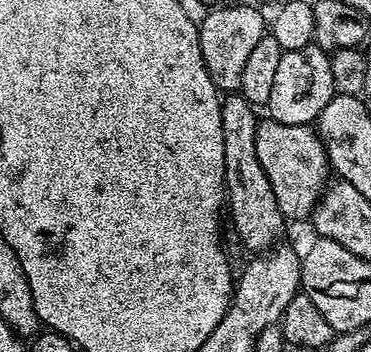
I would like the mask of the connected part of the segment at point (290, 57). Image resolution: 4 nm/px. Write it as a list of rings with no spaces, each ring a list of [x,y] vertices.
[[[317,44],[284,50],[272,83],[272,96],[268,103],[269,117],[280,124],[310,126],[317,123],[325,105],[334,98],[335,93],[332,64],[327,51],[321,50]]]

